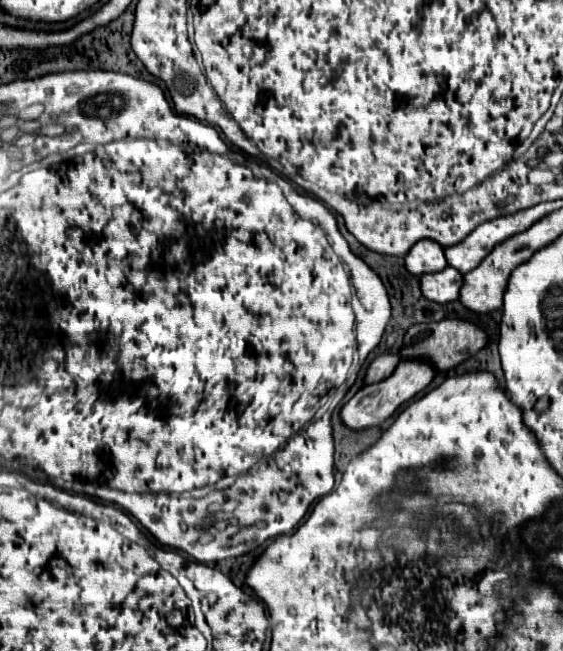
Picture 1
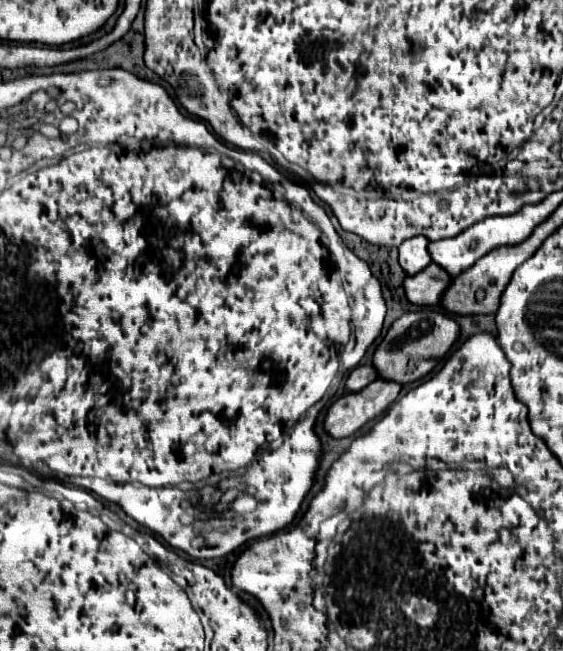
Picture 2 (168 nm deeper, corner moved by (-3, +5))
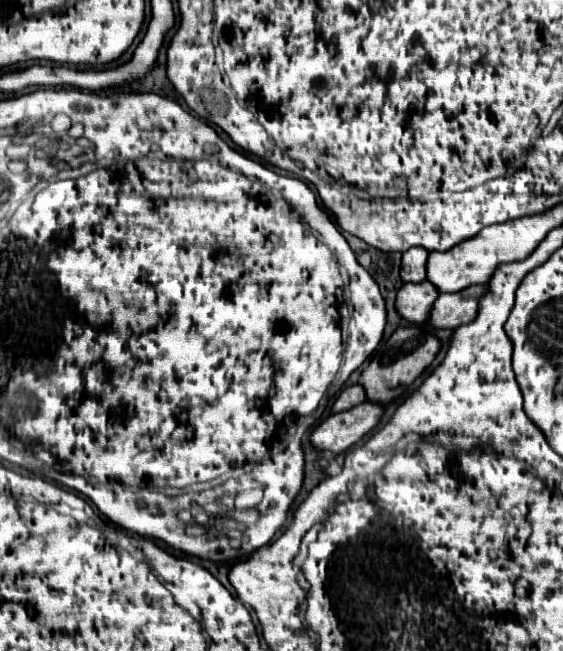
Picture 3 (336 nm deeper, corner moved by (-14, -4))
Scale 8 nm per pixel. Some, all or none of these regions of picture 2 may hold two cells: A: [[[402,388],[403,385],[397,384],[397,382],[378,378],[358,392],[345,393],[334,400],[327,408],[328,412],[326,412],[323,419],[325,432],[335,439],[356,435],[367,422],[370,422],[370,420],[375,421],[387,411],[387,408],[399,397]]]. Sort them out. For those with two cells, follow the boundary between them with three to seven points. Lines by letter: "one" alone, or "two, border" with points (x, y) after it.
A: one

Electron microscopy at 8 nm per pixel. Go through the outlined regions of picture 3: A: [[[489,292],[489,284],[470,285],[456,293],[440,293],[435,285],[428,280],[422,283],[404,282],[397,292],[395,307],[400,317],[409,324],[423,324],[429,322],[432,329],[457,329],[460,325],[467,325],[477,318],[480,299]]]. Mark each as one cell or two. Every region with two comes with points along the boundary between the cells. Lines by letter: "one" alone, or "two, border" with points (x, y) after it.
A: two, border (440, 293), (432, 304), (428, 321)

